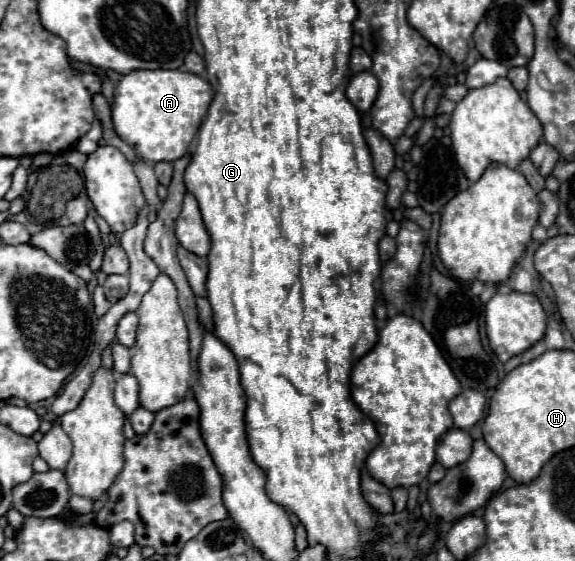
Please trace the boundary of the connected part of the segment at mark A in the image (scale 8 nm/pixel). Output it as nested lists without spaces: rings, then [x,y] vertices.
[[[132,70],[124,74],[114,90],[112,122],[116,134],[134,148],[134,152],[150,162],[174,162],[188,154],[190,142],[198,132],[198,126],[212,102],[212,86],[204,78],[184,70]]]

